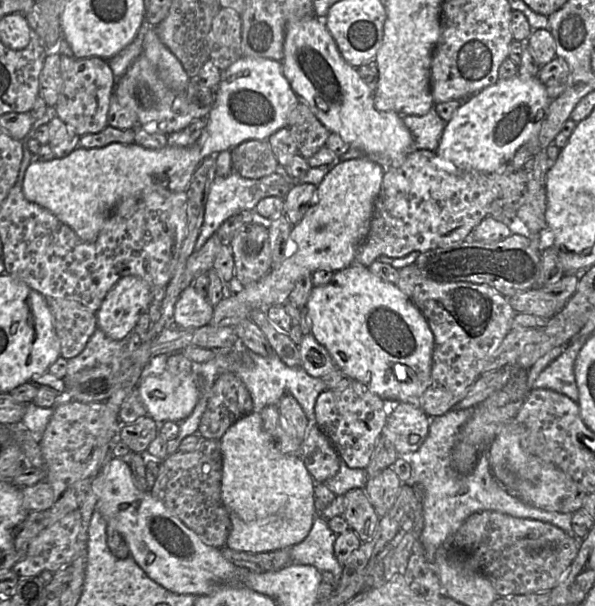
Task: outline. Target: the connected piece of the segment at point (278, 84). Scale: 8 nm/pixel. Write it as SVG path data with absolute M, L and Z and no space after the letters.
M242 56L229 68L221 71L221 80L214 90L214 103L207 116L207 124L192 145L166 145L153 150L136 143L111 143L95 148L78 146L69 155L63 158L55 157L49 161L33 159L25 172L23 194L26 199L46 208L70 226L82 240L94 242L105 220L120 202L127 198L140 198L143 193L169 196L171 193L187 192L195 170L205 158L223 150L231 150L250 139L267 140L277 130L287 126L290 112L299 99L283 73L281 61Z

